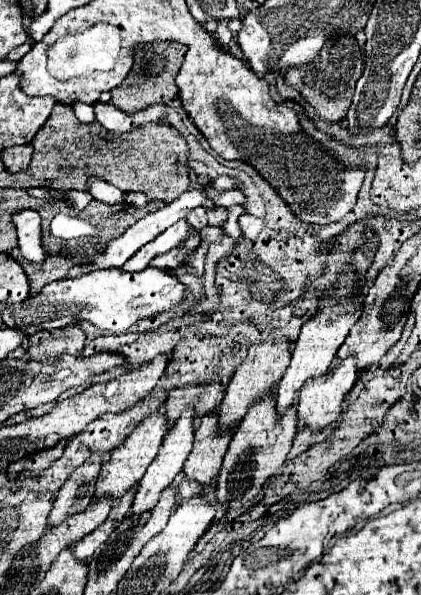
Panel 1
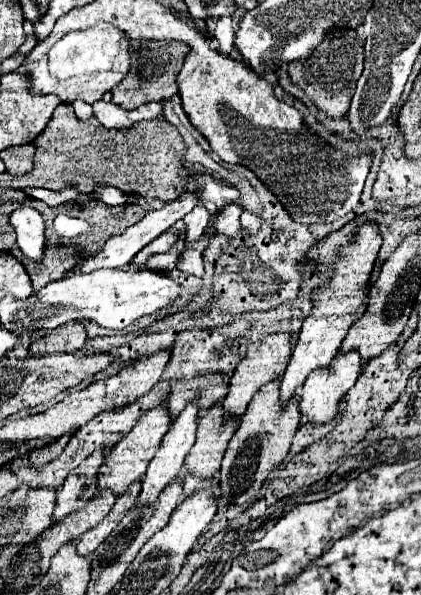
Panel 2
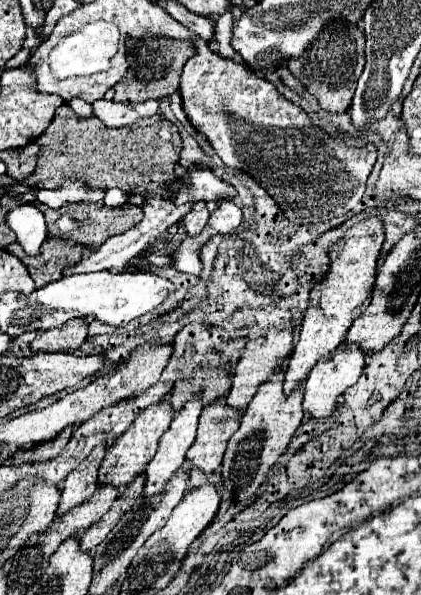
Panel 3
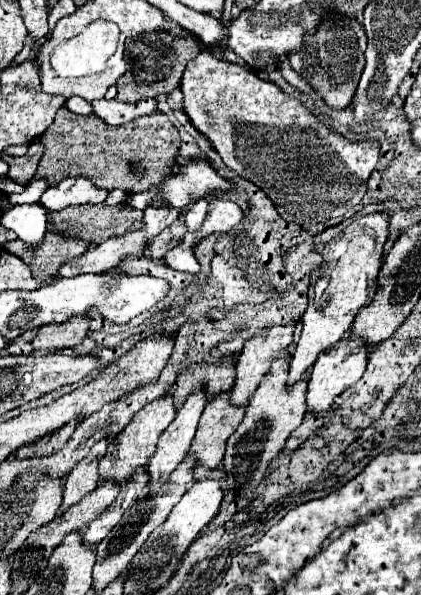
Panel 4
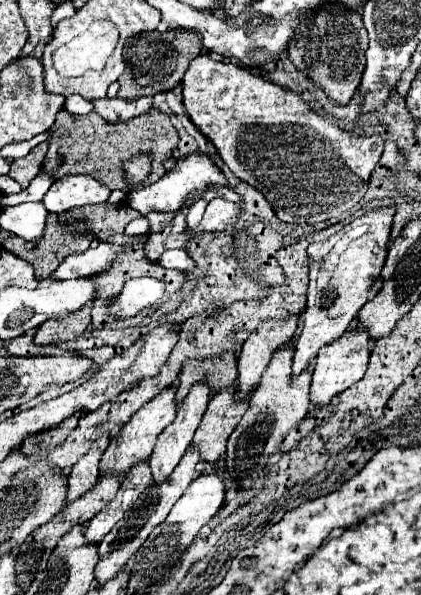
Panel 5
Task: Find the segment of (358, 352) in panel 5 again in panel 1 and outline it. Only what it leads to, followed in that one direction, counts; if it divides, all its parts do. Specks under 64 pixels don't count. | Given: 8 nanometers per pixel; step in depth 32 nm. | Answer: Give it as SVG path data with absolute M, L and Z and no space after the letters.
M350 356L350 358L342 360L340 364L334 364L332 368L328 368L324 374L310 378L310 380L304 384L304 388L300 390L300 394L298 394L296 410L298 410L300 424L302 424L302 426L308 426L308 428L312 428L312 430L320 430L320 428L332 424L334 420L338 420L338 416L340 416L340 412L342 412L340 404L344 402L346 394L348 394L348 392L352 390L352 386L356 384L358 374L360 374L360 370L358 370L356 358Z

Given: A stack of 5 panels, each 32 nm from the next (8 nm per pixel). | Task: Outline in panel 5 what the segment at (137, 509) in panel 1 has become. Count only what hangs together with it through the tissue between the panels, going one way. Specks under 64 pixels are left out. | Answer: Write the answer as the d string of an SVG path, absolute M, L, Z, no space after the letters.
M196 382L196 386L192 386L188 396L180 402L176 420L158 436L156 448L148 460L148 464L152 466L154 482L160 484L160 480L166 480L180 462L180 458L184 456L206 412L210 396L212 390L208 388L208 384Z

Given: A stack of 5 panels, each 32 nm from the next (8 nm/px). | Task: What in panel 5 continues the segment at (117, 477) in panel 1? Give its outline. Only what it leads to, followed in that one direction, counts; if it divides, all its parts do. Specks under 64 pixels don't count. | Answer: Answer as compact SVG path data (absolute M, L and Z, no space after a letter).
M176 384L174 386L166 386L164 390L160 390L158 396L154 396L148 404L144 404L126 424L124 428L120 428L114 438L110 440L110 446L106 448L102 460L100 460L100 472L114 472L118 476L124 476L128 474L128 468L132 468L132 464L138 464L138 462L146 462L148 456L152 454L154 450L154 444L156 444L156 438L158 434L170 426L176 418Z

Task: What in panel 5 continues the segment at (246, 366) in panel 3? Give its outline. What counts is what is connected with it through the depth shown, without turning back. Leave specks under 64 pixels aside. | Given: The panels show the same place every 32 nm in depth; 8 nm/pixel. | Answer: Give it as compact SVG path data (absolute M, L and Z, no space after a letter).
M294 314L288 320L268 320L268 322L262 322L248 336L248 340L242 344L242 352L238 358L236 398L242 400L244 396L248 396L256 388L274 350L278 346L286 344L294 336L298 320L300 318L296 318Z

